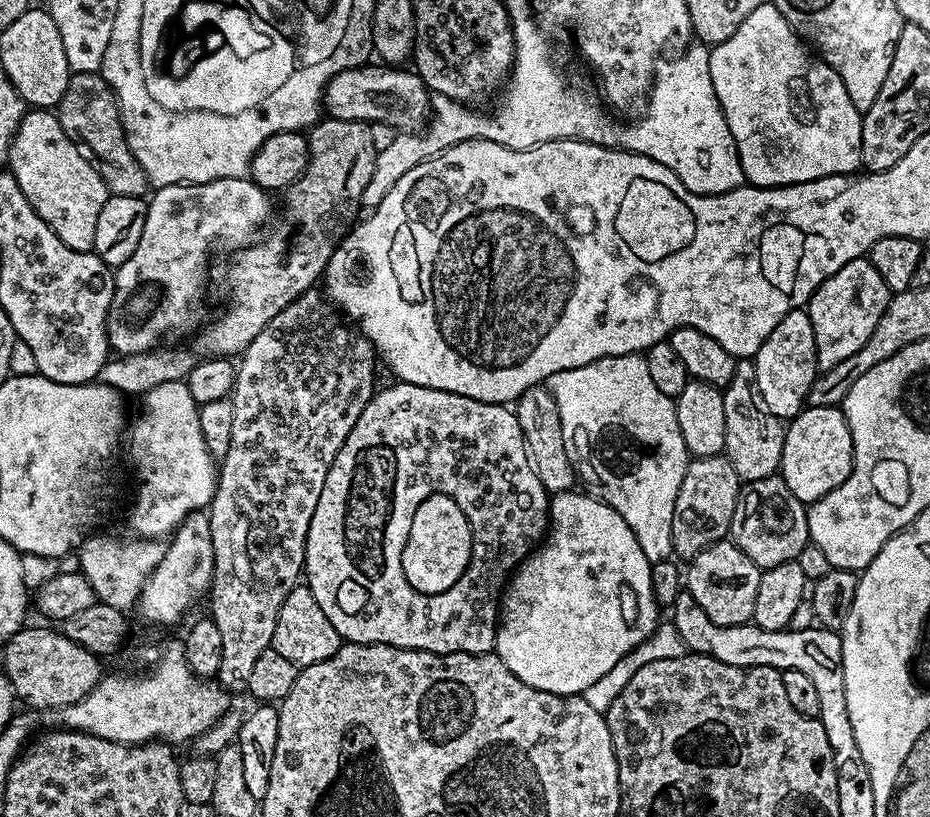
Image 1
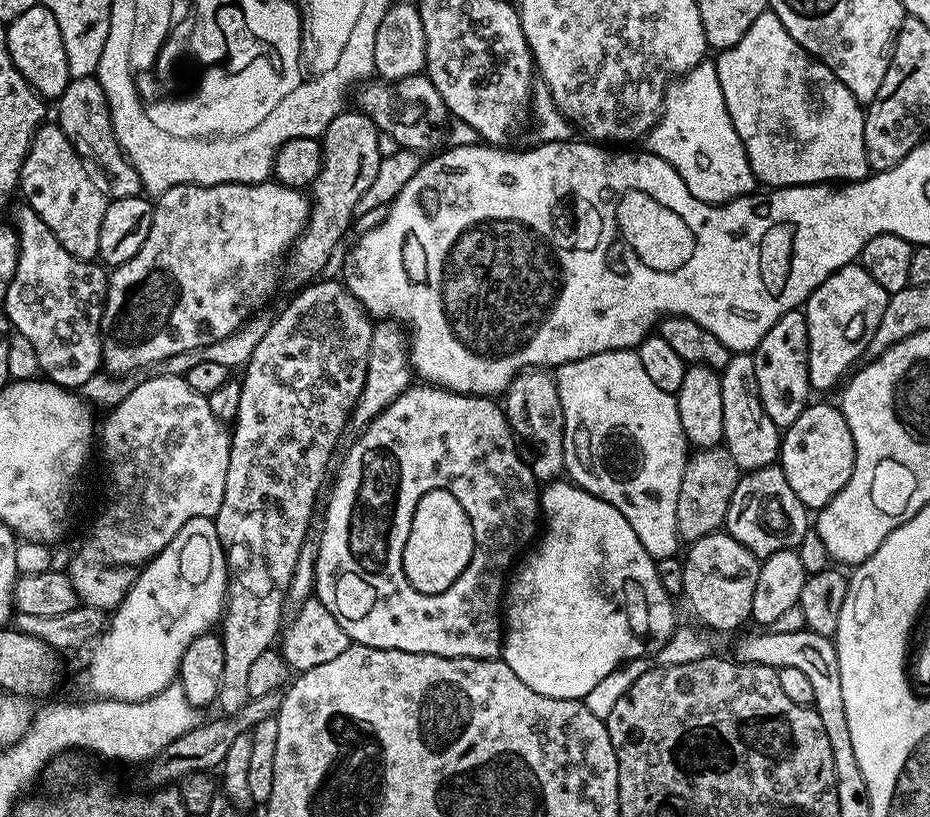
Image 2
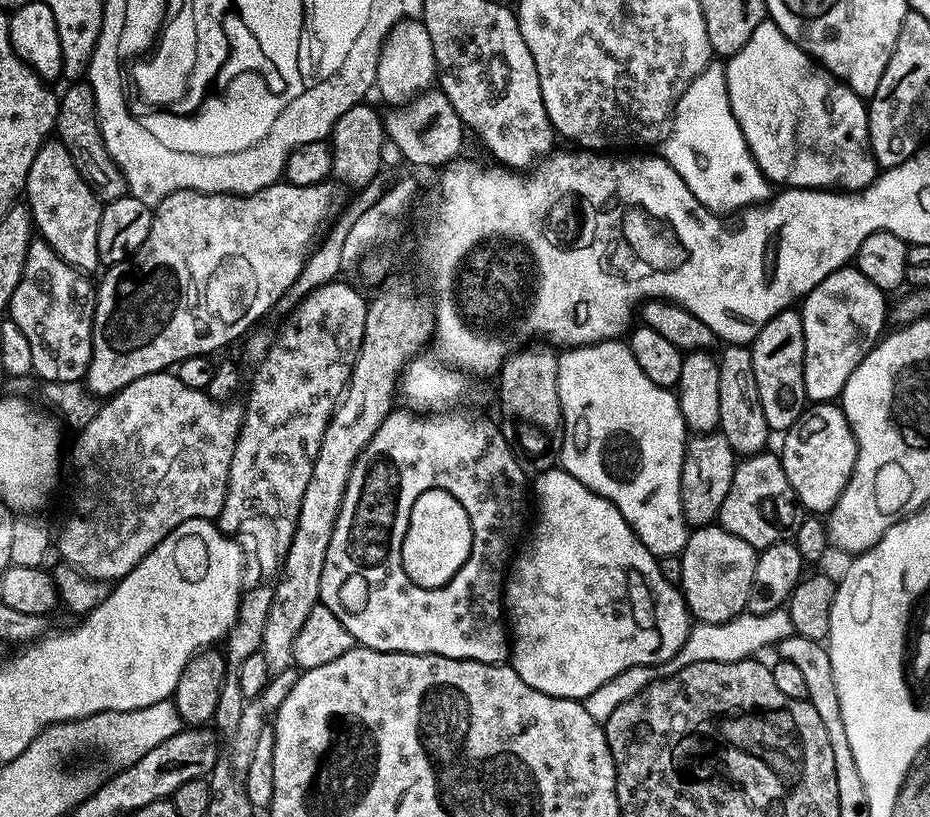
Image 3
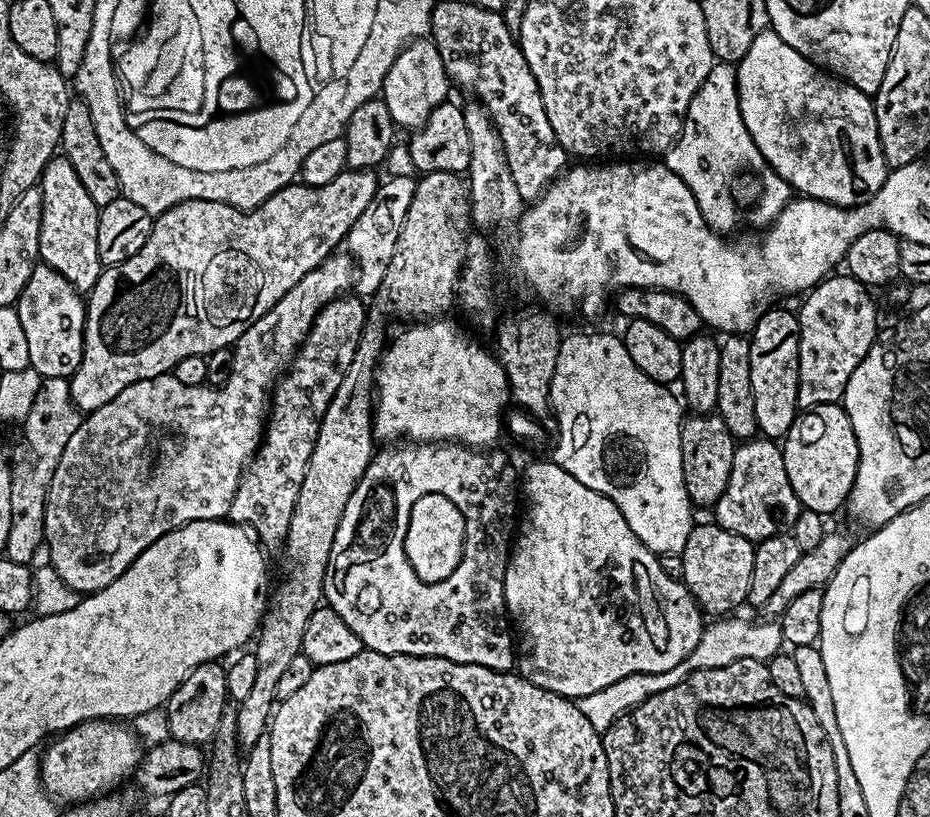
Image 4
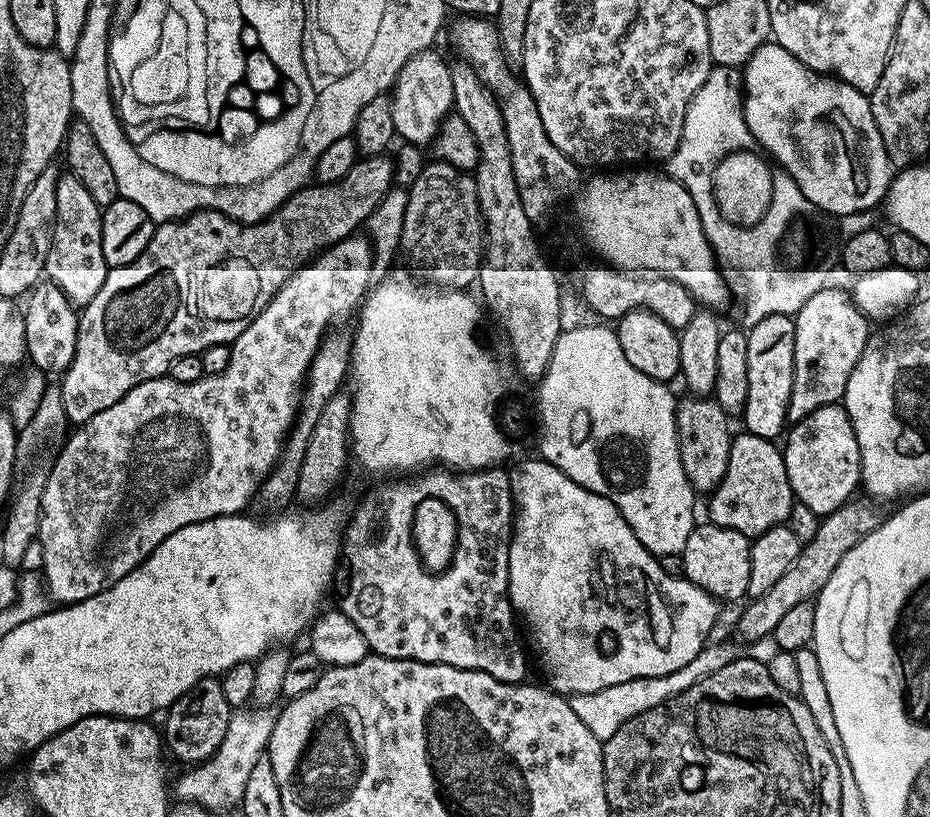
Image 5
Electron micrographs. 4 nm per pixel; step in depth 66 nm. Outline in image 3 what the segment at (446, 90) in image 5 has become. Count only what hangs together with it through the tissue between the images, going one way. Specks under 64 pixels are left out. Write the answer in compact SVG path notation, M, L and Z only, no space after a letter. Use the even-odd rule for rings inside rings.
M416 18L400 20L393 28L387 29L374 80L381 98L388 106L408 104L421 92L429 91L437 83L434 46L430 42L430 34L426 34L426 26L423 22Z

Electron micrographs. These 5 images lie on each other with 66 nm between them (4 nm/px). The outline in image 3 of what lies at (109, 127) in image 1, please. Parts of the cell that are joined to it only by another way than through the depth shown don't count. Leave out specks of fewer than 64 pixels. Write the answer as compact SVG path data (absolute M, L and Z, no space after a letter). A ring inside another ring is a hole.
M72 82L67 85L64 96L59 97L60 109L54 129L61 144L70 150L70 158L74 158L74 166L84 175L84 179L92 187L93 192L101 201L117 200L129 195L128 183L122 170L110 158L100 133L100 124L96 120L96 99L92 87L87 82Z

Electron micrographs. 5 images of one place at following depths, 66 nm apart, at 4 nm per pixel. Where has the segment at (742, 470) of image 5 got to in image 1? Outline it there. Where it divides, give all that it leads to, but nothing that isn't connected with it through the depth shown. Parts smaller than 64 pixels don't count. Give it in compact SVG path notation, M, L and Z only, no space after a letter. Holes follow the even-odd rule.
M777 474L757 480L749 480L740 489L740 497L734 506L734 518L730 539L737 544L762 570L772 568L783 560L794 560L809 544L808 509L786 486L784 477Z

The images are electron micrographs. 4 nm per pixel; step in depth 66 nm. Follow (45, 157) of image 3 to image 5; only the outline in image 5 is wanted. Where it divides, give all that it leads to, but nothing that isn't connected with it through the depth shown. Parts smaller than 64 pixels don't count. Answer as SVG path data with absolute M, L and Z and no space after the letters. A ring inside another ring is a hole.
M62 174L58 178L58 206L56 207L56 224L51 228L50 235L52 244L48 247L48 257L44 263L44 270L47 279L53 284L57 284L62 290L62 294L74 306L83 306L102 290L102 282L106 282L108 273L108 263L102 254L102 208L90 198L86 191L86 186L78 182L71 174Z

